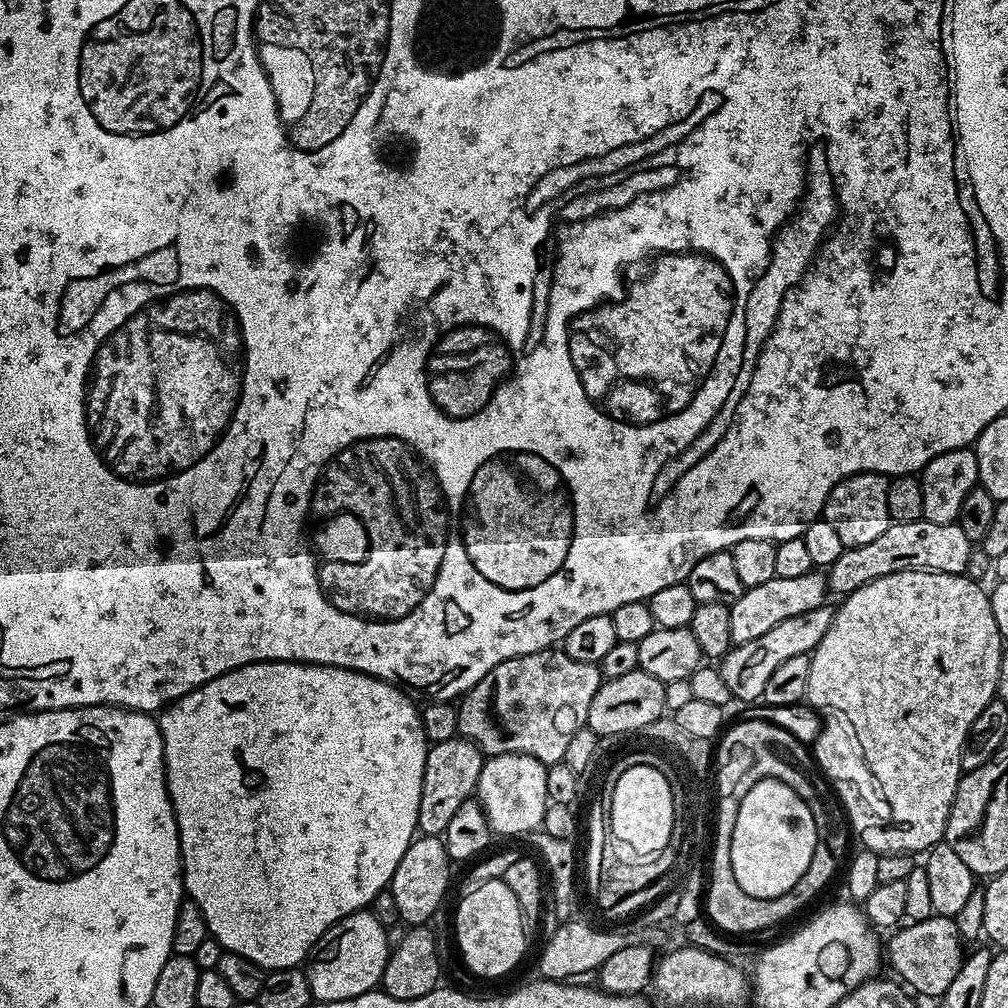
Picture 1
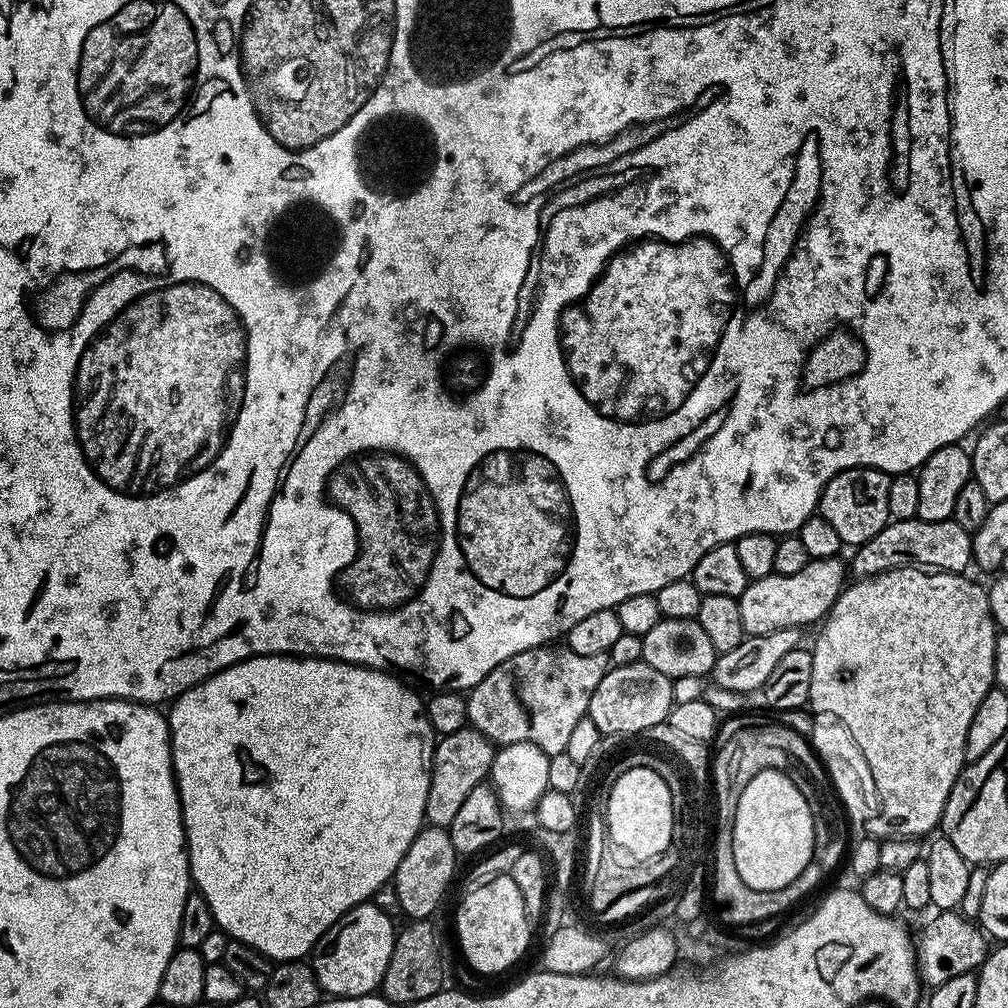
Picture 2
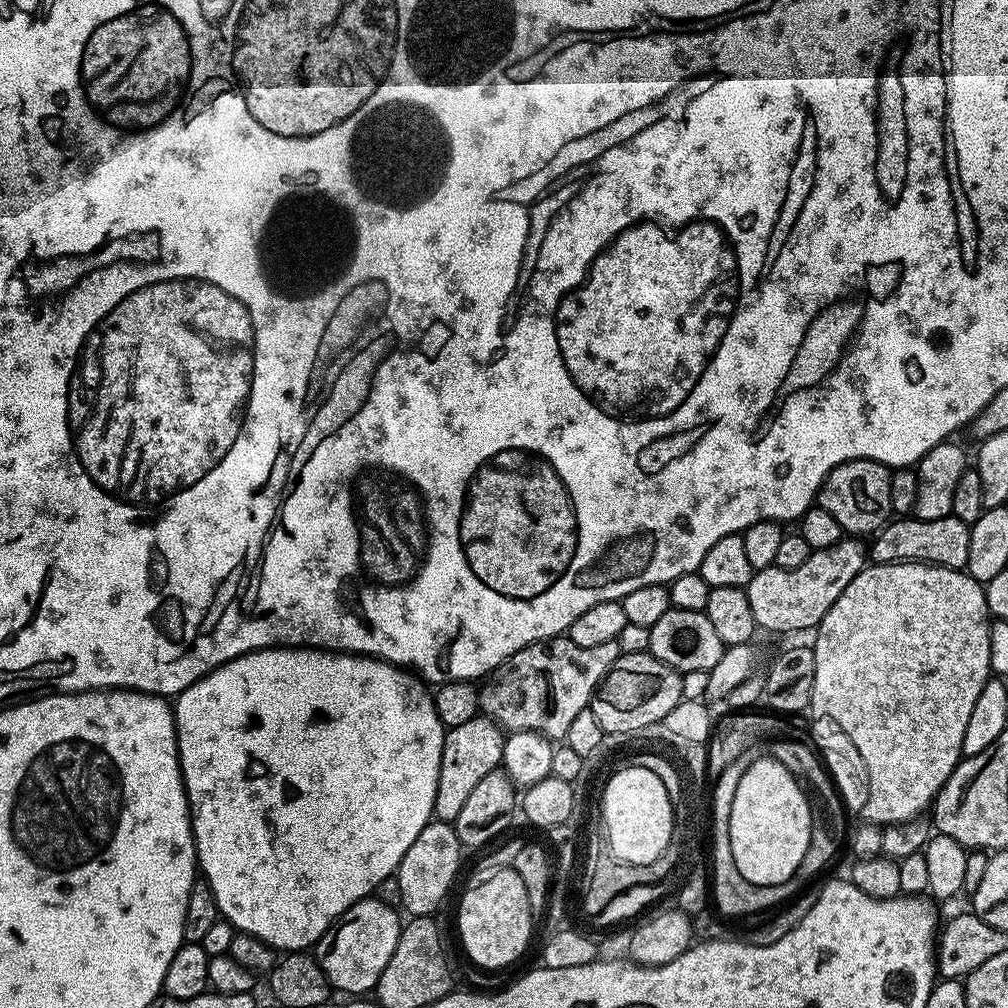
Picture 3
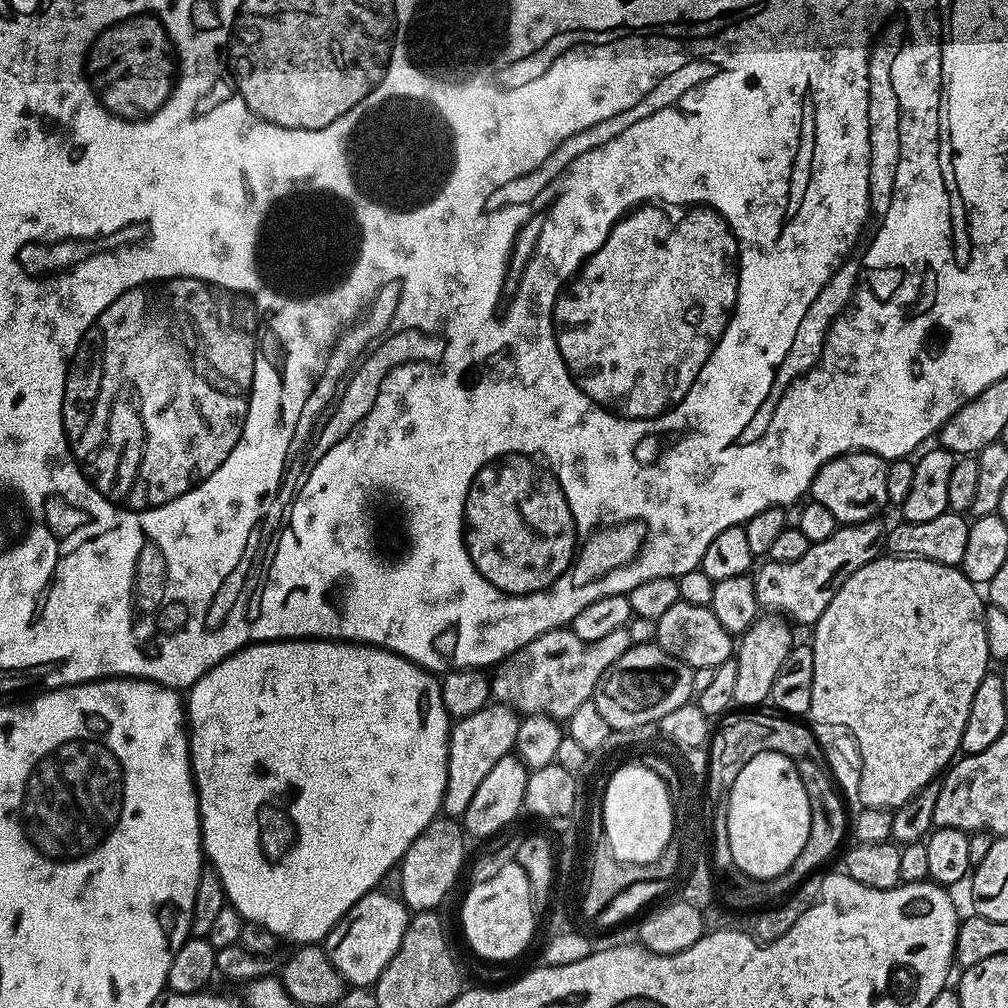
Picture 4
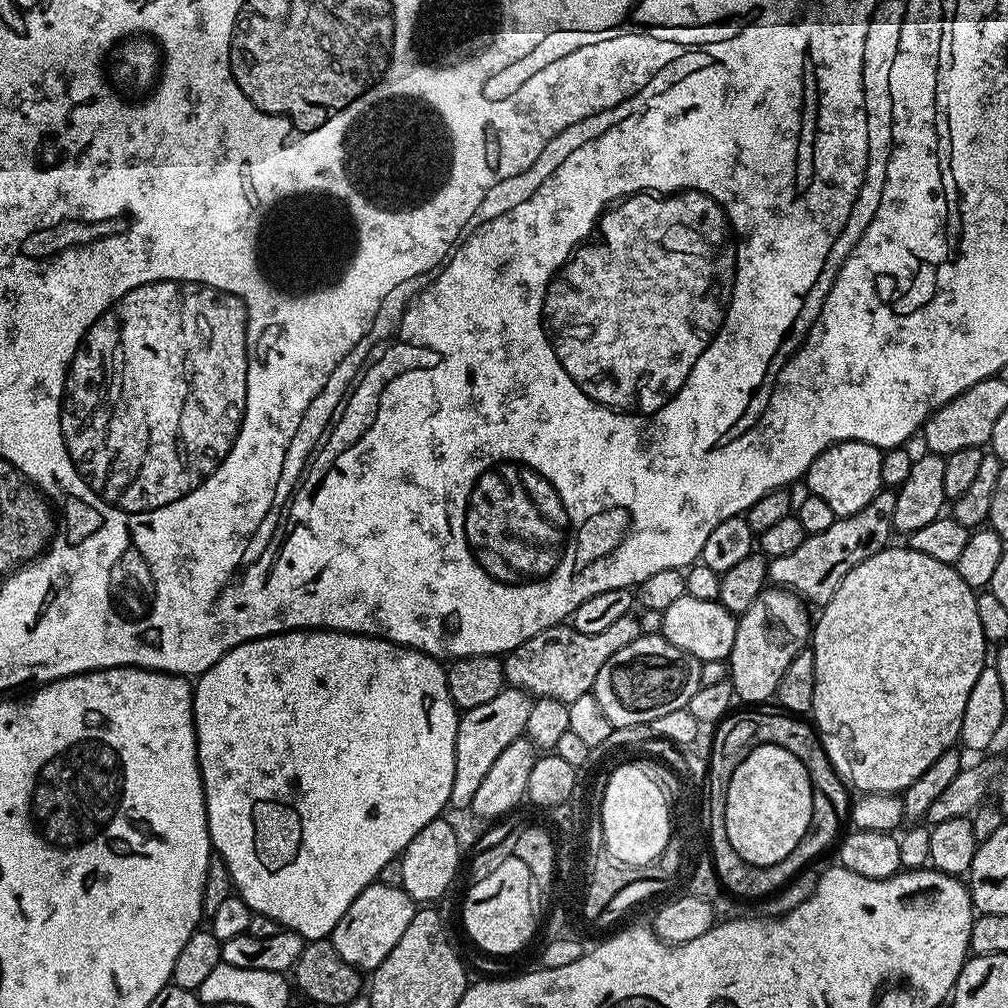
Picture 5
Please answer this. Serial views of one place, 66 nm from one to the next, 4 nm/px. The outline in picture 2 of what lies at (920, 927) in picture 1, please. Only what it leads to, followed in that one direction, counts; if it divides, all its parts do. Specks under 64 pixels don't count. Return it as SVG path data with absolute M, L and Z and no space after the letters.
M940 910L936 917L921 930L915 941L916 970L920 979L929 989L958 978L958 974L975 973L984 963L990 951L990 940L971 919L956 910Z

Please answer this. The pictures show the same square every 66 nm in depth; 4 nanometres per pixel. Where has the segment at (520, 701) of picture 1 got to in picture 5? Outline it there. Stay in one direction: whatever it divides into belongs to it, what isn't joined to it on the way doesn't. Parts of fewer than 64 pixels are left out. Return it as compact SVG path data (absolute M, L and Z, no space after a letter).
M629 614L616 619L602 634L582 634L567 623L555 628L542 630L542 634L534 634L522 646L503 657L504 678L513 688L523 688L533 697L554 698L568 705L574 698L582 698L582 694L591 692L598 678L598 670L622 650L622 646L630 646L642 635L640 622L635 615Z

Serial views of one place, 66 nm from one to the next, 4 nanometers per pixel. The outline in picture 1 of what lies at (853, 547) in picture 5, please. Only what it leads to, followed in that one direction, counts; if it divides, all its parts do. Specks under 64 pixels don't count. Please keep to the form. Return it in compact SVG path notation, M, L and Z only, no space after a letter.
M820 570L801 574L799 578L776 576L763 586L745 588L742 598L738 598L730 606L730 638L733 645L754 642L754 638L762 638L766 630L774 630L774 626L778 626L778 622L786 622L786 618L825 607L827 600L824 599L829 599L829 596L828 581L825 573Z

